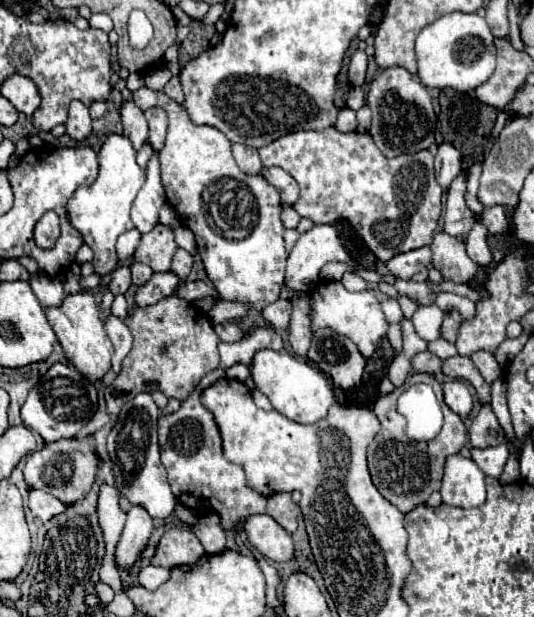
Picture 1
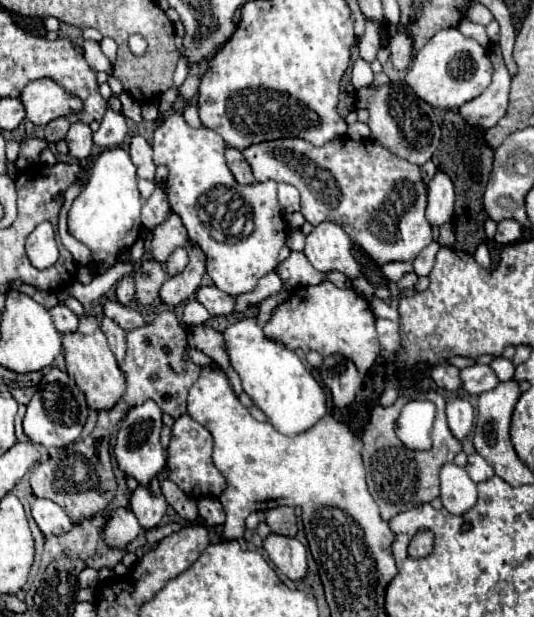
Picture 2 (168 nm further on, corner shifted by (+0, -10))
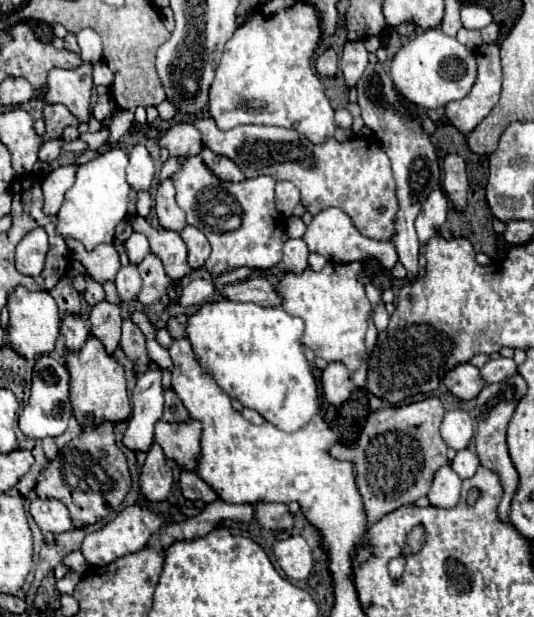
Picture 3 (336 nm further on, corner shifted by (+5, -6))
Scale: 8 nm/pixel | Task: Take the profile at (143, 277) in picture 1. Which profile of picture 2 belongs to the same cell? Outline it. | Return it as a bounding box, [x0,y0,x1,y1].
[134,259,168,305]

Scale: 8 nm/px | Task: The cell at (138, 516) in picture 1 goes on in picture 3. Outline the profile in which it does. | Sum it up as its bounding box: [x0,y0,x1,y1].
[139,443,173,503]

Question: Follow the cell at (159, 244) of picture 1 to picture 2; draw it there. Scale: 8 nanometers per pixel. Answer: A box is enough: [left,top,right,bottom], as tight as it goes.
[150,211,188,263]

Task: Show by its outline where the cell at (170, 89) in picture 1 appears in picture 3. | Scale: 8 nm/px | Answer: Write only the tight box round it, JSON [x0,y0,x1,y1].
[193,117,399,241]

